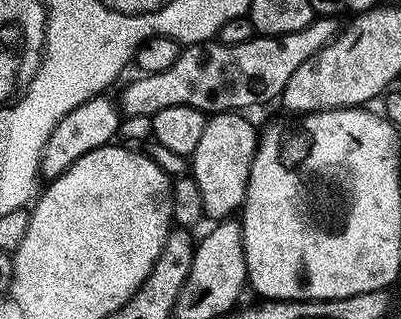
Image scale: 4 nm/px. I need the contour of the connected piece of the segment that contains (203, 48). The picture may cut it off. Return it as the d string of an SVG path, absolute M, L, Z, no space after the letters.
M317 17L304 30L296 30L296 34L283 36L259 36L240 42L239 45L224 45L219 42L203 42L183 47L179 51L176 62L168 66L168 70L148 72L135 75L131 84L122 88L122 93L116 96L116 103L123 117L128 116L155 116L160 110L168 110L168 106L192 106L196 110L207 114L220 112L236 112L254 108L265 100L281 97L288 78L292 78L301 65L312 58L317 51L329 44L340 31L340 24L335 17Z

